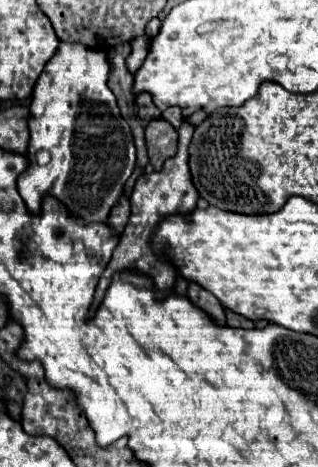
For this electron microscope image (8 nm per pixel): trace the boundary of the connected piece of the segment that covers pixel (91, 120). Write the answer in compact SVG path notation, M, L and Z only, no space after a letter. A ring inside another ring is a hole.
M62 41L58 47L58 55L46 63L42 75L36 83L36 93L32 93L30 103L30 145L28 145L28 159L30 167L18 177L18 191L26 201L30 213L40 211L42 197L46 193L58 197L70 211L78 217L86 217L86 221L104 221L110 209L116 205L126 179L132 175L136 165L136 151L134 151L134 137L120 115L116 105L116 97L108 87L110 77L110 61L106 51L90 49L82 43L66 43ZM46 149L50 153L50 163L38 165L36 153Z

